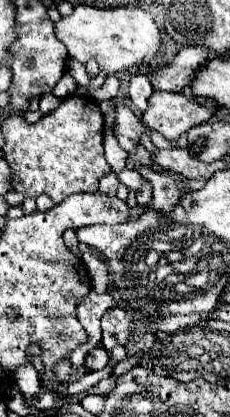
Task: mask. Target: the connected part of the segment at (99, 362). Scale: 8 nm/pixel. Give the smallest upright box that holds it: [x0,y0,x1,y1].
[85,347,109,371]

